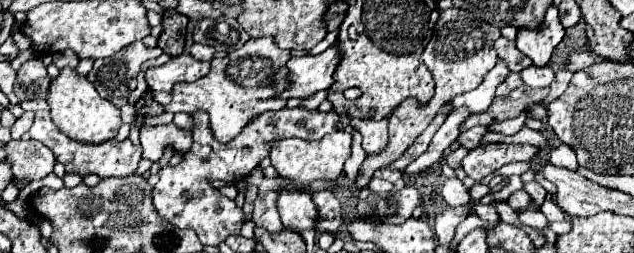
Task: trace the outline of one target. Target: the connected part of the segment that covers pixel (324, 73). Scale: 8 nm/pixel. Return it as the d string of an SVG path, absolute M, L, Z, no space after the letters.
M332 44L328 50L316 56L298 56L288 62L290 66L290 88L282 98L306 98L318 90L326 90L334 84L334 70L340 64L340 48Z

